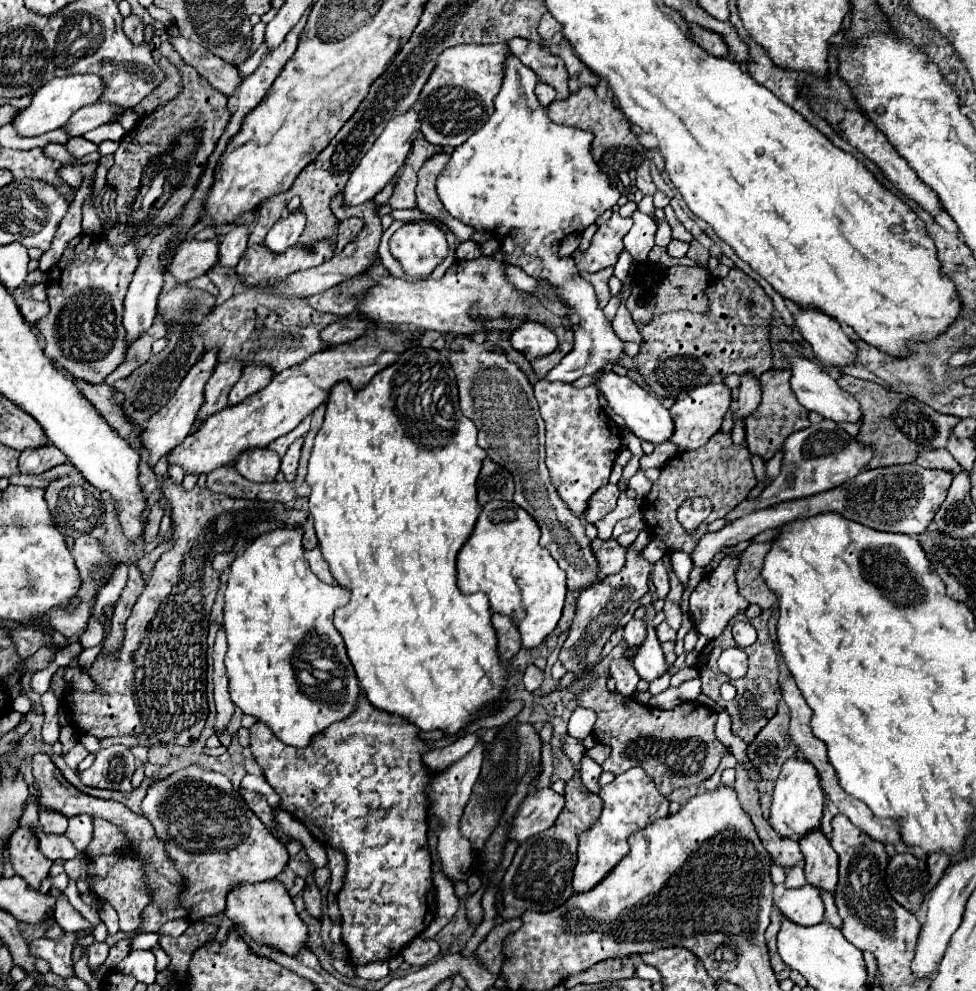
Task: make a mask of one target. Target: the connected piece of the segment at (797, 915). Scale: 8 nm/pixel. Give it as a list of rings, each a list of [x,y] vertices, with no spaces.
[[[810,884],[788,888],[780,898],[774,900],[774,906],[782,916],[794,920],[794,924],[814,926],[824,920],[824,902],[820,898],[820,892]]]

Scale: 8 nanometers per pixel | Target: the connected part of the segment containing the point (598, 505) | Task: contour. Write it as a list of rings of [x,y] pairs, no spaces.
[[[606,484],[602,486],[592,498],[590,498],[590,504],[588,504],[588,510],[584,514],[584,518],[588,522],[594,522],[594,520],[600,520],[604,518],[608,512],[612,512],[616,508],[616,500],[618,500],[618,486],[616,484]]]

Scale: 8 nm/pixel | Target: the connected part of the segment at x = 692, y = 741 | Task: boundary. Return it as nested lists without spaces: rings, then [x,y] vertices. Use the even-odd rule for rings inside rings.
[[[608,674],[598,676],[578,696],[578,706],[592,708],[598,714],[592,730],[594,736],[598,742],[610,746],[610,756],[602,762],[602,770],[622,774],[634,766],[642,766],[664,796],[674,788],[698,786],[716,772],[726,746],[714,734],[718,714],[712,708],[700,702],[684,702],[672,710],[644,706],[634,698],[610,692],[606,678]]]

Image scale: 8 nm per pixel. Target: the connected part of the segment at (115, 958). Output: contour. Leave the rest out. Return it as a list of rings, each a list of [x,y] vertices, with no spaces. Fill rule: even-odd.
[[[124,938],[124,940],[120,940],[114,948],[110,948],[110,954],[108,954],[108,960],[106,960],[106,964],[108,964],[110,968],[114,968],[120,960],[124,960],[124,956],[128,954],[128,944],[130,944],[130,940],[132,940],[132,938]]]

